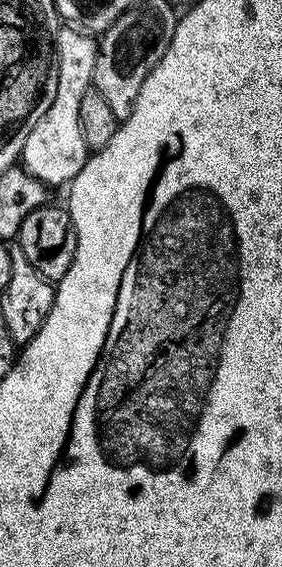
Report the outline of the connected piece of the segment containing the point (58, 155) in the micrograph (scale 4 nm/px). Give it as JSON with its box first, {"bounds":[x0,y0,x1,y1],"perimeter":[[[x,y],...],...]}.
{"bounds":[19,27,98,186],"perimeter":[[[58,27],[55,32],[55,75],[57,89],[55,102],[47,106],[43,118],[35,122],[26,131],[19,153],[20,167],[41,180],[46,186],[53,184],[68,185],[83,170],[85,161],[91,155],[91,149],[85,145],[83,130],[79,122],[79,102],[83,94],[91,91],[93,71],[97,61],[98,41],[88,36],[88,31],[80,32],[77,28]]]}

